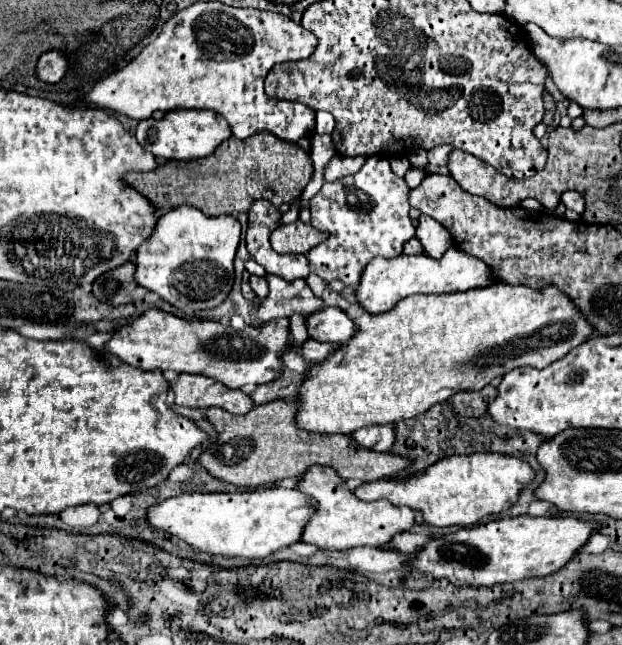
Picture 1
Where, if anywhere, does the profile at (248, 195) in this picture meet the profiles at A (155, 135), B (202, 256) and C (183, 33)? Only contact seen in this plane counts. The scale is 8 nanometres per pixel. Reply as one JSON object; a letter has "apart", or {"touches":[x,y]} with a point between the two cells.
{"A":{"touches":[197,157]},"B":{"touches":[196,207]},"C":{"touches":[264,131]}}

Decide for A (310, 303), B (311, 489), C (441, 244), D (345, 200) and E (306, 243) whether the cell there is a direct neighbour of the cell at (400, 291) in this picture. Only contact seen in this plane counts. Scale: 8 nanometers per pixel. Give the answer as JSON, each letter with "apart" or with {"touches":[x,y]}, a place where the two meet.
{"A":"apart","B":"apart","C":{"touches":[437,258]},"D":{"touches":[372,259]},"E":"apart"}

